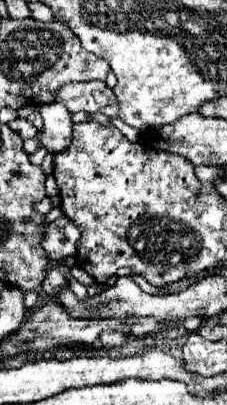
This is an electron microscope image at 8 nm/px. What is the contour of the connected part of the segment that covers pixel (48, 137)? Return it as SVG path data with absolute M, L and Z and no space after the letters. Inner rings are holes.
M51 103L41 105L39 113L45 123L41 131L43 147L53 153L67 149L67 145L71 145L71 133L73 133L71 111L63 103Z

